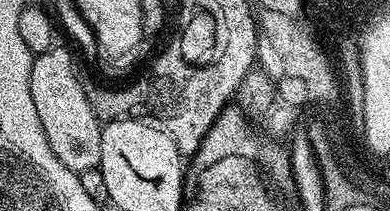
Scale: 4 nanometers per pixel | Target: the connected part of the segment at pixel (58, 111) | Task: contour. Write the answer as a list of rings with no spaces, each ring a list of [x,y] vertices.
[[[61,43],[34,56],[31,67],[31,99],[39,114],[39,123],[43,123],[43,135],[47,135],[47,143],[51,143],[51,151],[55,151],[59,163],[78,175],[88,169],[98,168],[101,163],[103,125],[95,111],[91,111],[91,103],[87,103],[85,87],[86,82],[77,78],[72,55]]]

